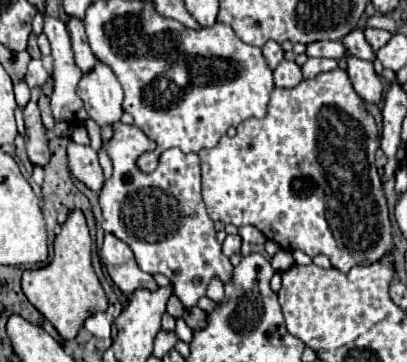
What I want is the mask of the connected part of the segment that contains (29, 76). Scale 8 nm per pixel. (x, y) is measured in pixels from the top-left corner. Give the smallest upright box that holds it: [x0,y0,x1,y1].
[26,60,48,88]

